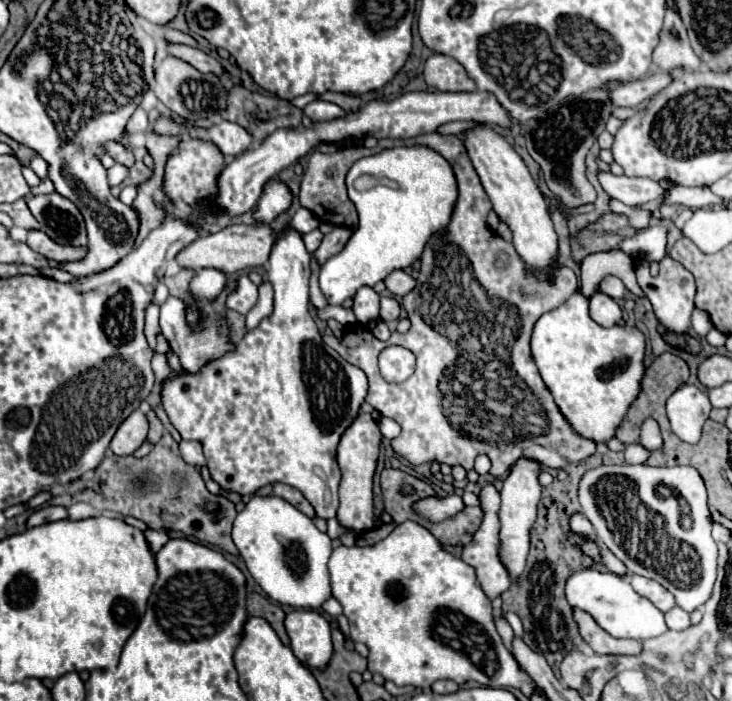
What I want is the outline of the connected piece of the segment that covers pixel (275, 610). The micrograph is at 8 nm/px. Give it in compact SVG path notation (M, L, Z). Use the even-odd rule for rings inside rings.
M247 593L247 613L253 615L253 617L265 617L273 625L273 629L277 631L281 641L285 645L289 643L289 637L287 637L285 627L283 627L285 613L283 613L283 609L277 603L269 601L267 597L263 597L259 593Z

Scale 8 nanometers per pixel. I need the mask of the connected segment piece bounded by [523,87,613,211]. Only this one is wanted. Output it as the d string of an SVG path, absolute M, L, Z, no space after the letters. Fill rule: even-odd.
M597 87L577 97L565 97L561 105L545 111L541 117L535 117L533 121L527 121L523 125L523 129L527 129L525 147L529 155L541 167L543 181L547 183L549 191L559 197L561 205L569 211L587 203L595 203L597 199L593 185L585 177L585 155L597 141L597 137L605 131L605 123L611 113L613 103L609 91Z

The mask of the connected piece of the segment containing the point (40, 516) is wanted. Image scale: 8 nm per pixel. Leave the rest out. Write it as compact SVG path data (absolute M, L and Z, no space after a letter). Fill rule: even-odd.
M47 505L47 507L41 507L39 511L35 511L29 521L27 521L27 527L37 527L37 525L43 525L43 523L51 523L51 521L61 521L61 519L67 519L69 513L65 507L53 507L53 505Z

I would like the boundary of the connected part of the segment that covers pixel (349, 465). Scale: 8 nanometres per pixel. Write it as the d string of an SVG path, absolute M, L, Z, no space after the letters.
M359 413L357 421L353 421L353 425L343 433L339 449L337 449L337 461L341 467L337 521L355 533L365 533L365 531L373 529L373 525L375 525L373 475L375 475L375 467L377 467L379 443L381 443L381 433L379 433L375 419L367 413Z

